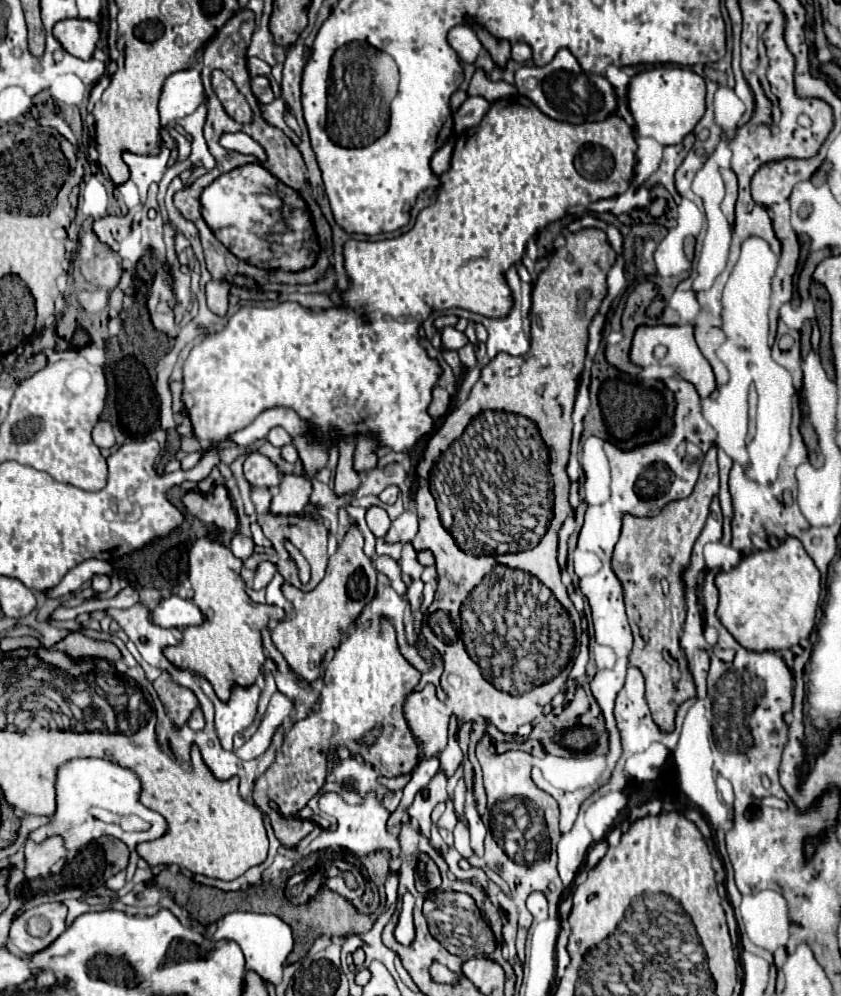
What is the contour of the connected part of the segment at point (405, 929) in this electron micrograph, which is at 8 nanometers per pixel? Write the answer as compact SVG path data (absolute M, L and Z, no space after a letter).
M405 893L403 897L403 911L401 911L401 917L399 917L399 923L397 923L397 929L395 929L395 939L403 945L411 943L413 941L413 897L409 893Z

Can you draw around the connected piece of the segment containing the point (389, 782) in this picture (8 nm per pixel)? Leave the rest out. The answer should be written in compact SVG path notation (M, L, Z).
M399 775L399 777L391 777L391 779L379 777L377 781L379 781L381 785L385 785L389 791L397 791L397 789L403 789L403 787L409 783L409 779L411 779L411 775Z

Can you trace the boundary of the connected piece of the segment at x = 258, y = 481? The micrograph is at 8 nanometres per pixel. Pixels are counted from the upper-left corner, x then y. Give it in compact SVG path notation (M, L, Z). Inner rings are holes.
M253 451L247 455L245 463L243 463L243 473L245 479L251 485L259 485L259 487L277 487L281 483L281 473L279 469L259 451Z

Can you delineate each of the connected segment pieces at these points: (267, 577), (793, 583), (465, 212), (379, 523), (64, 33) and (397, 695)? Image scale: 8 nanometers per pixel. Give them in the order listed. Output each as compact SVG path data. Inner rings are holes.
M263 561L263 563L259 565L259 569L257 569L257 573L255 573L253 589L255 589L255 591L259 591L259 589L267 587L267 585L269 585L269 581L273 579L275 571L277 571L277 567L275 567L273 563L269 563L269 561Z
M789 537L777 549L743 557L735 569L721 571L715 585L719 589L717 617L749 651L793 649L801 639L809 637L815 625L821 575L799 539Z
M523 95L495 101L483 121L463 131L457 139L451 167L439 177L435 205L419 213L411 231L395 239L349 239L345 243L345 269L351 285L342 297L351 309L315 313L289 301L271 309L241 307L221 333L207 335L205 341L191 349L183 365L183 413L191 419L197 437L223 441L237 429L247 427L267 407L285 405L311 421L313 431L333 445L341 435L375 433L379 443L393 451L413 447L433 427L427 405L441 373L439 365L419 345L417 315L431 315L435 309L433 297L439 297L439 309L461 307L489 319L509 315L513 295L505 273L521 261L527 241L549 223L561 219L571 205L589 205L625 193L635 171L635 151L633 131L617 115L601 123L569 125L543 115ZM585 147L593 155L591 171L583 167L583 161L581 169L577 167ZM363 315L367 315L367 321L361 321Z
M371 505L371 507L367 509L365 518L369 528L376 538L384 537L385 533L389 531L389 527L391 527L391 519L387 517L385 509L381 509L381 507Z
M61 19L53 27L55 39L79 59L89 59L99 41L99 27L89 19Z
M385 619L369 621L367 625L361 623L355 627L355 631L337 647L333 659L325 667L323 675L323 687L321 687L321 701L319 701L319 711L315 711L313 717L305 717L297 721L285 735L285 741L273 761L273 765L255 781L253 789L253 801L255 805L265 805L265 797L277 805L277 809L301 809L307 805L309 797L315 795L323 781L315 781L315 751L323 751L329 747L331 741L351 741L351 739L361 739L365 733L373 731L377 725L383 725L383 717L387 717L393 709L395 703L401 703L403 697L407 697L419 683L421 673L401 655L397 639L395 639L395 629L393 625Z

